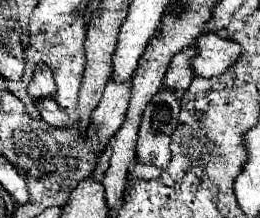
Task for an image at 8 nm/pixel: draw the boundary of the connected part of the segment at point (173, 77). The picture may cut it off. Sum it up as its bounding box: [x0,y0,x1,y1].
[163,47,195,99]

